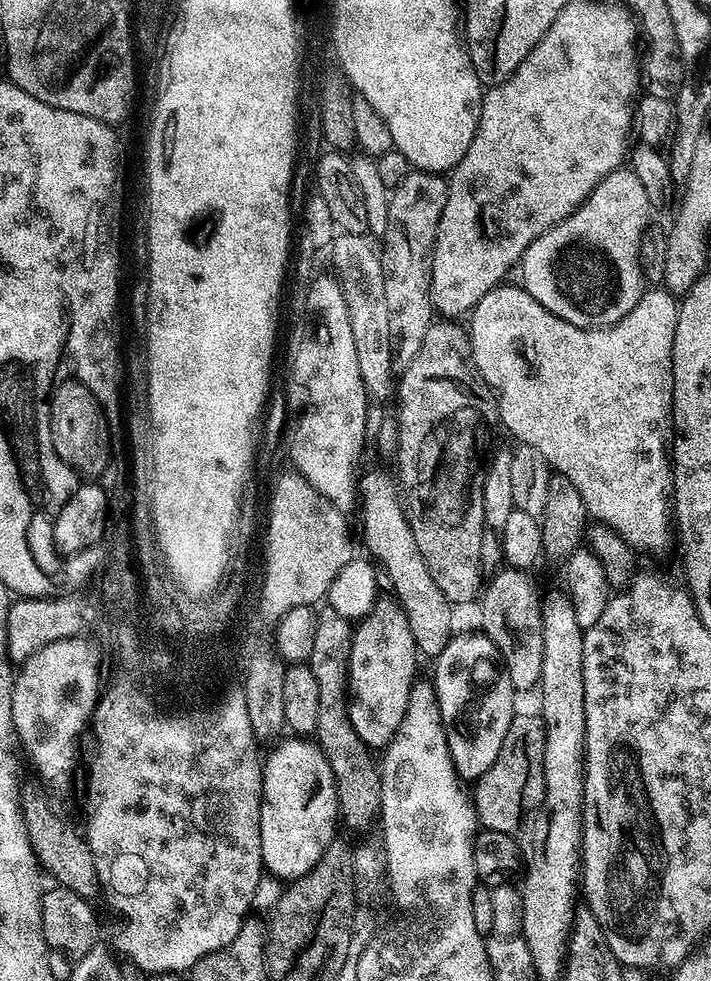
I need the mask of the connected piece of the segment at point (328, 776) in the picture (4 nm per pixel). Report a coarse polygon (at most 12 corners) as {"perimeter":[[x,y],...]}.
{"perimeter":[[281,739],[263,763],[265,869],[305,875],[337,839],[319,744]]}

